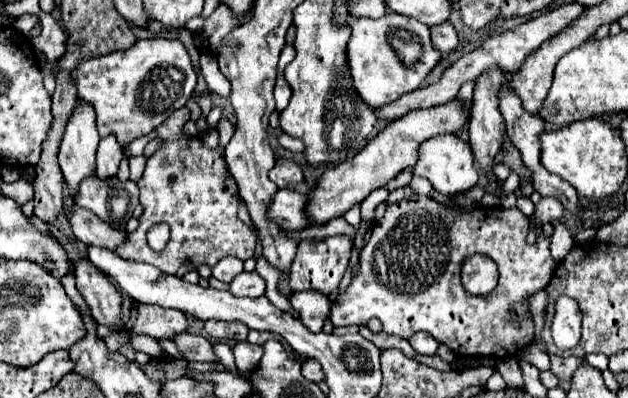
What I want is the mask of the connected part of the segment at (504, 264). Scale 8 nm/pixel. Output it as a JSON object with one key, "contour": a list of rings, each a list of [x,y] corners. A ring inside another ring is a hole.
{"contour":[[[425,196],[395,202],[387,206],[381,222],[373,224],[371,238],[361,250],[361,272],[339,296],[331,312],[331,322],[333,326],[361,326],[371,318],[379,318],[383,332],[387,334],[407,340],[411,334],[425,330],[457,356],[487,356],[497,360],[517,356],[521,348],[533,342],[533,320],[507,320],[507,316],[511,316],[511,304],[519,304],[537,294],[537,290],[551,280],[551,268],[555,262],[545,234],[539,234],[535,242],[529,244],[529,228],[529,218],[525,218],[517,208],[473,208],[471,212],[459,212]],[[473,254],[489,256],[497,264],[499,281],[495,290],[488,295],[471,296],[461,284],[461,266],[465,258]]]}

